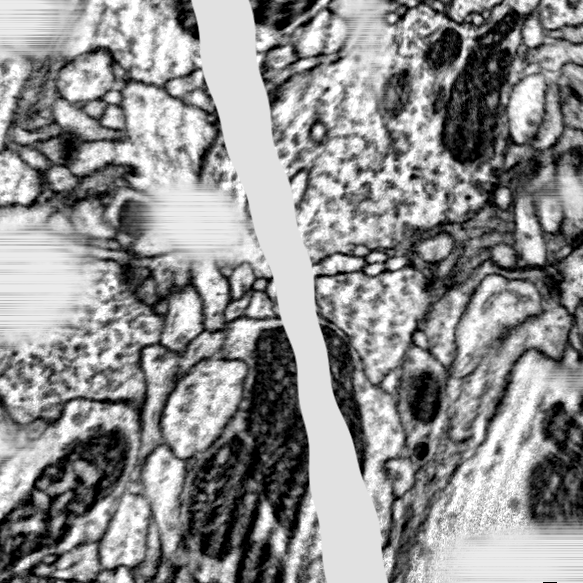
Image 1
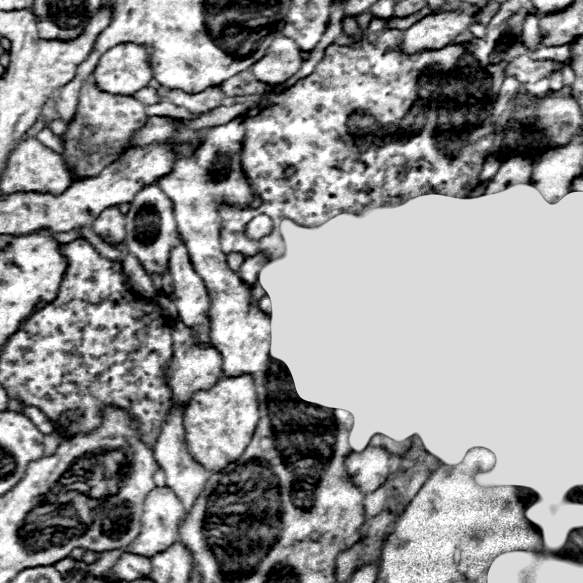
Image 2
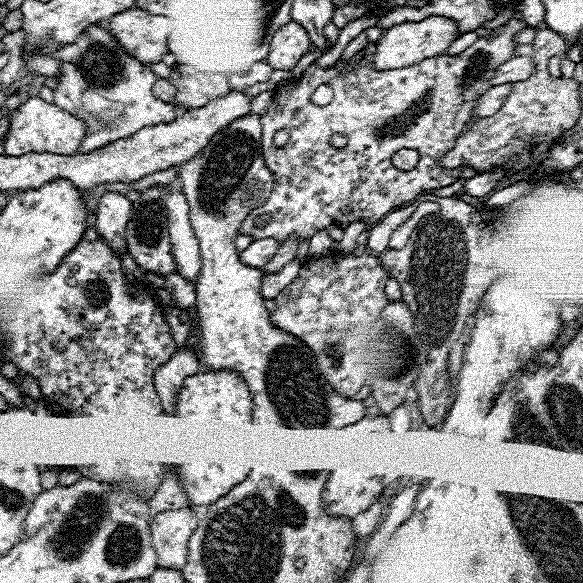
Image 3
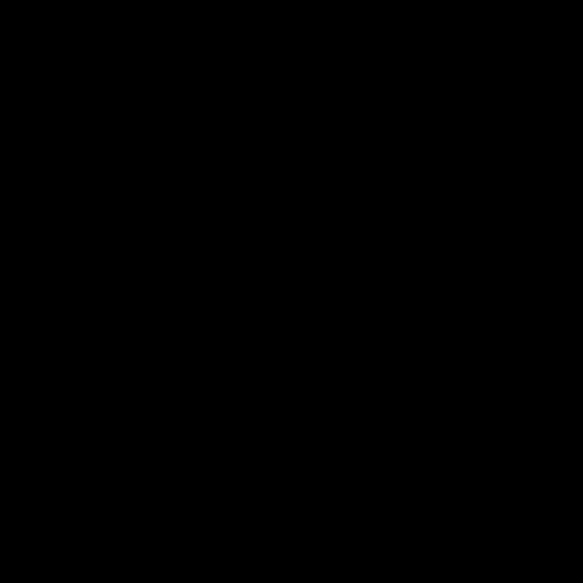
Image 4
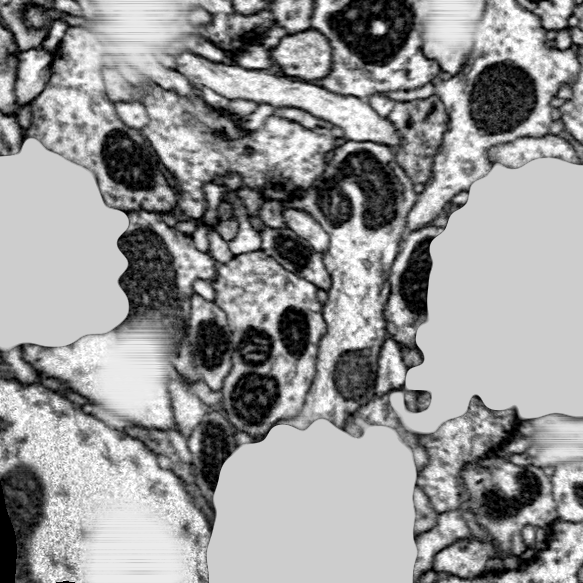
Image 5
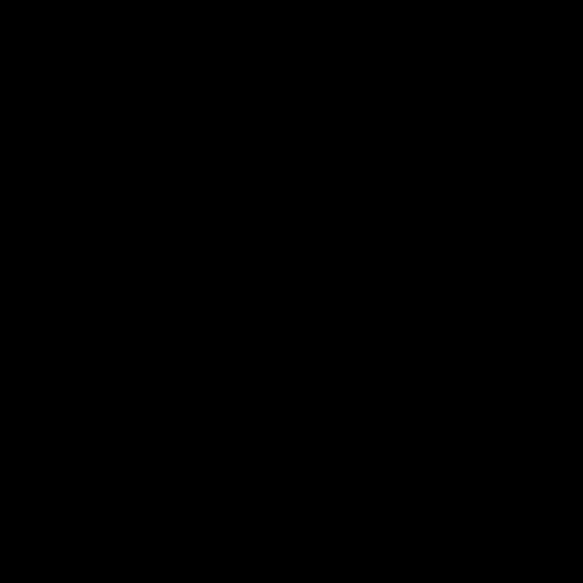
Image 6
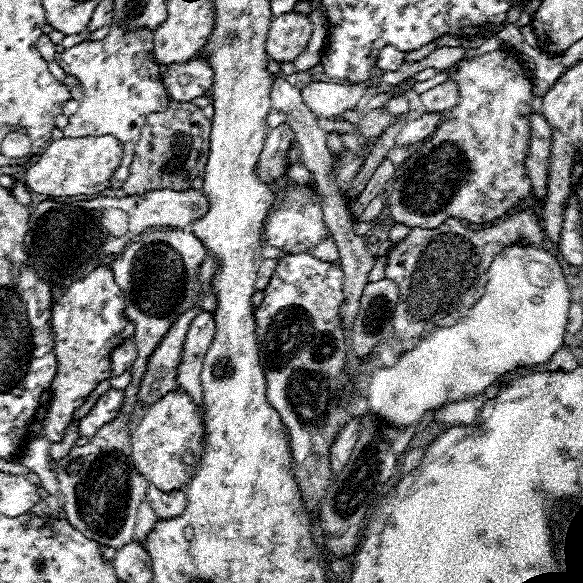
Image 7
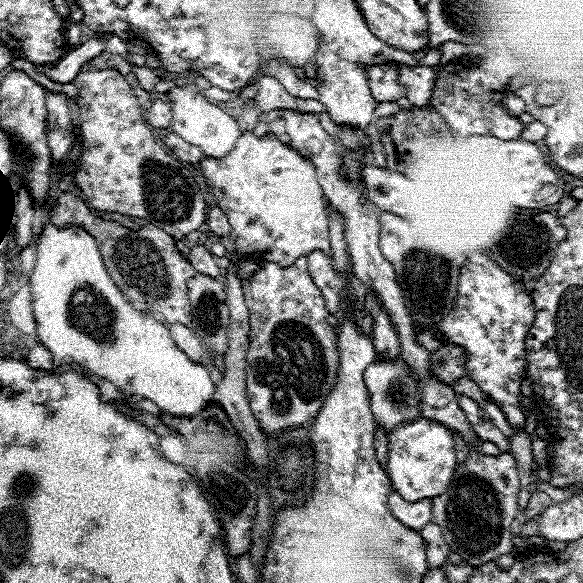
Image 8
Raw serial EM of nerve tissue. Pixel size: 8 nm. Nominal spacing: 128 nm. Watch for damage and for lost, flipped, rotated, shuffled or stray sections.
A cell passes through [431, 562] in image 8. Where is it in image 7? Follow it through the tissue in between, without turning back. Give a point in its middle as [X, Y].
[146, 519]

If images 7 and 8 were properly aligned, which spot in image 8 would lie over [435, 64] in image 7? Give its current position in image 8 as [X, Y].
[152, 72]

